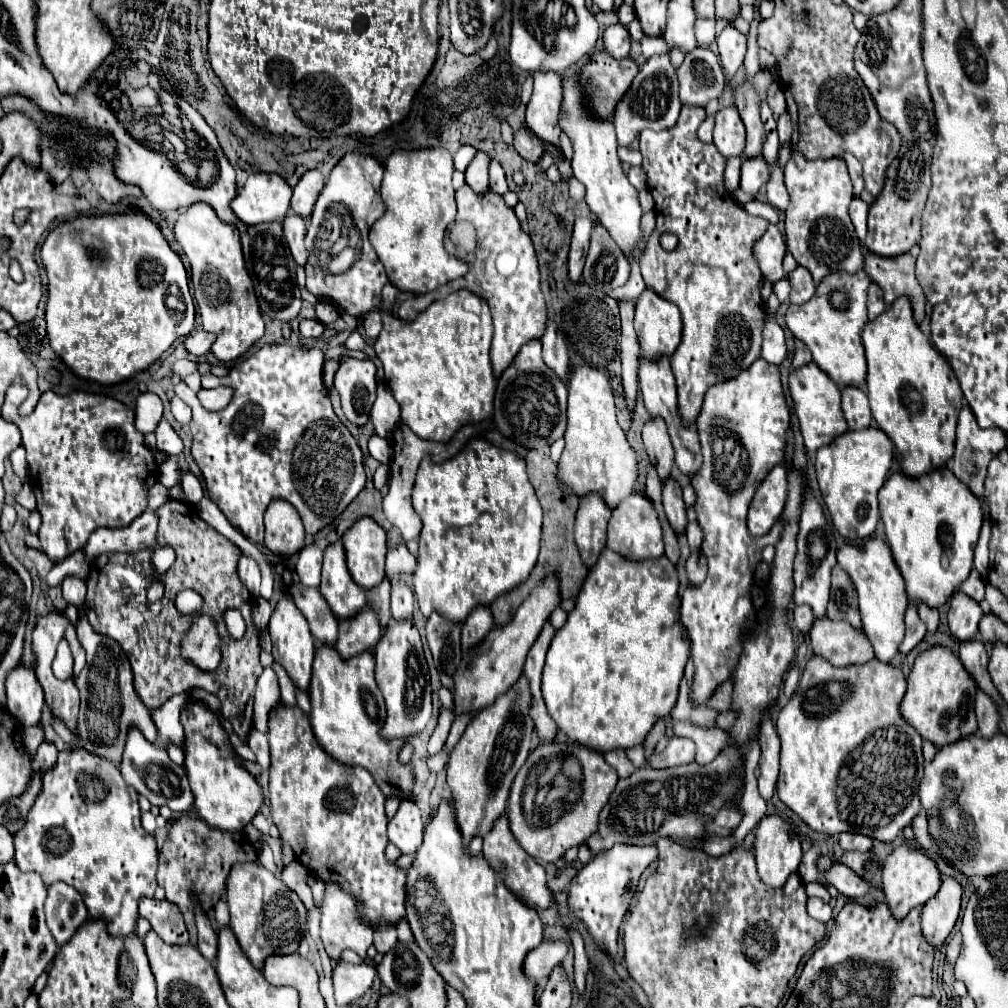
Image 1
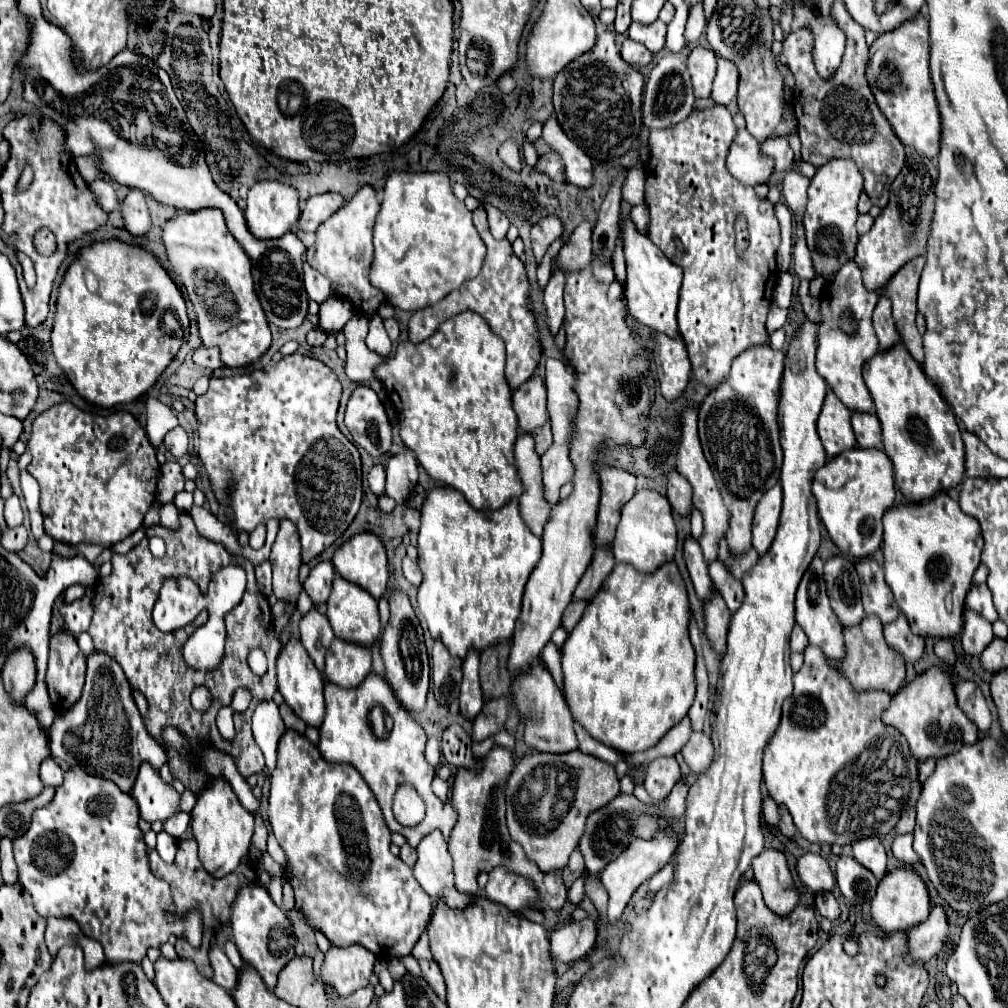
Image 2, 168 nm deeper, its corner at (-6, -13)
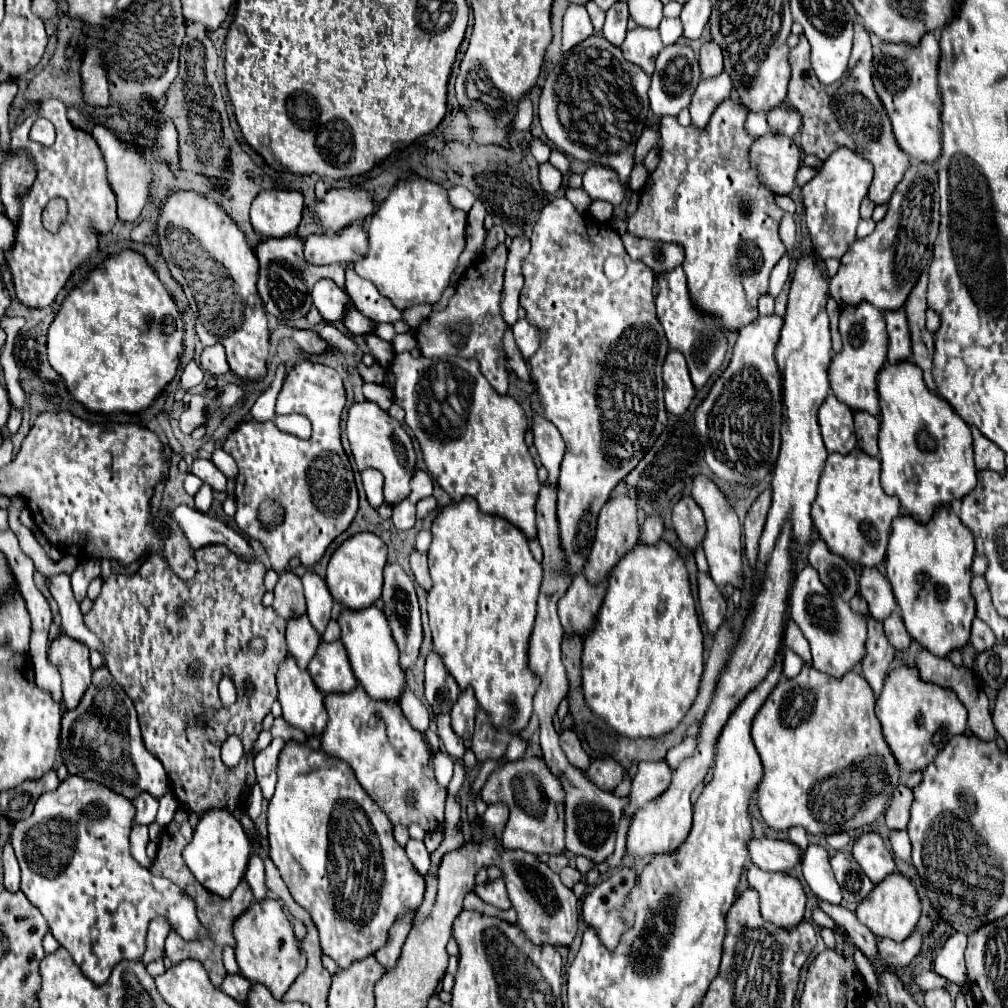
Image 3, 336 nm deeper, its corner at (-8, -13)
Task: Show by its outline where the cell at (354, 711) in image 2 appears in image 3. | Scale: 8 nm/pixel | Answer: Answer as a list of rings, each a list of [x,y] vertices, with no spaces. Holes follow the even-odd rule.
[[[362,686],[348,694],[326,694],[324,700],[330,722],[322,734],[322,750],[350,764],[366,794],[384,810],[392,826],[416,822],[426,832],[446,832],[444,804],[448,794],[434,782],[432,752],[424,742],[424,734],[412,728],[400,704],[372,700]],[[408,792],[416,798],[414,810],[404,804]]]

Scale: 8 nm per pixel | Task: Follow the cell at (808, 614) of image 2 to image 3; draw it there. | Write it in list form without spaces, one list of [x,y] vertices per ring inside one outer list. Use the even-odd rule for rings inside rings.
[[[806,566],[798,572],[794,590],[792,590],[792,622],[796,622],[806,640],[810,642],[812,650],[812,664],[820,672],[826,672],[828,676],[844,676],[858,664],[864,656],[864,642],[866,642],[866,624],[864,620],[858,620],[850,604],[844,600],[834,598],[828,588],[820,582],[818,572],[812,566]]]

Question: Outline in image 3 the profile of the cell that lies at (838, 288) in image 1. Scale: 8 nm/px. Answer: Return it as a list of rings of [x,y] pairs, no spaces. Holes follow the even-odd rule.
[[[860,302],[858,306],[844,306],[840,310],[840,336],[842,350],[834,354],[828,364],[828,376],[832,392],[838,400],[848,404],[852,410],[864,410],[874,416],[880,414],[878,392],[876,392],[876,374],[886,360],[886,322],[878,308],[870,302]]]

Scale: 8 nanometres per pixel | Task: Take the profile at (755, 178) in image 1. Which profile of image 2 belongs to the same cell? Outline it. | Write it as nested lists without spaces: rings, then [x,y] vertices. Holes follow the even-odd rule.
[[[770,136],[768,140],[762,142],[762,152],[772,156],[776,160],[776,172],[778,170],[788,170],[792,166],[792,160],[794,160],[794,152],[792,152],[792,146],[788,142],[786,136]]]

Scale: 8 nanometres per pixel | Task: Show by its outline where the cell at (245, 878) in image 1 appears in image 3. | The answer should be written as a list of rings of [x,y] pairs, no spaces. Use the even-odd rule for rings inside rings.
[[[272,898],[252,902],[250,908],[236,918],[234,938],[240,974],[254,984],[264,984],[278,1000],[282,1000],[286,990],[294,984],[296,976],[304,970],[306,960],[298,948],[292,924],[288,922],[280,902]]]

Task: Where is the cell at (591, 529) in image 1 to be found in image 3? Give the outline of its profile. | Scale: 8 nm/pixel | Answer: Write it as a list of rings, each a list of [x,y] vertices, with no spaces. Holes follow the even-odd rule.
[[[578,572],[570,588],[558,602],[558,614],[564,632],[578,632],[580,636],[584,636],[594,624],[606,590],[608,578],[604,578],[600,584],[590,584],[588,578],[582,576],[582,572]]]

